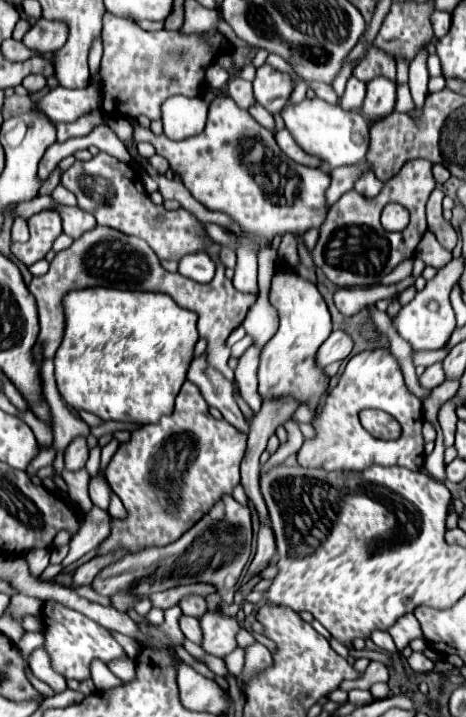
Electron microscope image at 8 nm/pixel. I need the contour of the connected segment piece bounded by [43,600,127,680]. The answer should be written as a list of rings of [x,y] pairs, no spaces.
[[[49,600],[43,604],[43,622],[47,626],[47,636],[45,636],[45,646],[51,654],[53,660],[53,668],[57,668],[57,672],[61,672],[65,678],[73,678],[73,680],[87,680],[91,678],[91,662],[93,660],[101,660],[105,664],[125,658],[125,650],[123,646],[113,638],[111,630],[107,630],[105,626],[97,624],[95,620],[89,620],[85,614],[75,612],[55,600]]]

